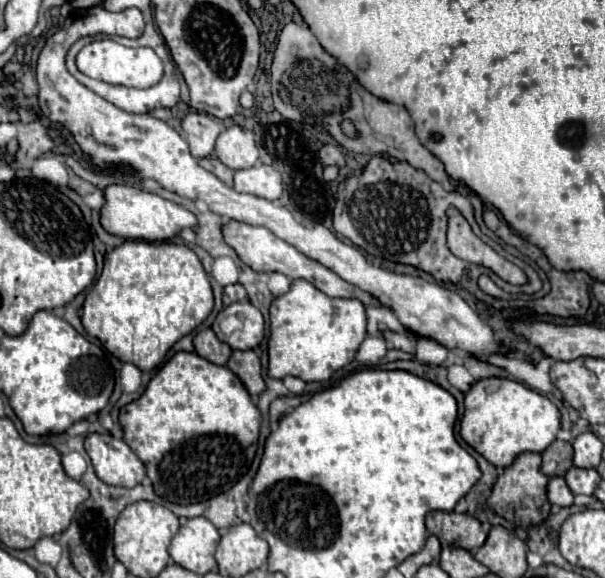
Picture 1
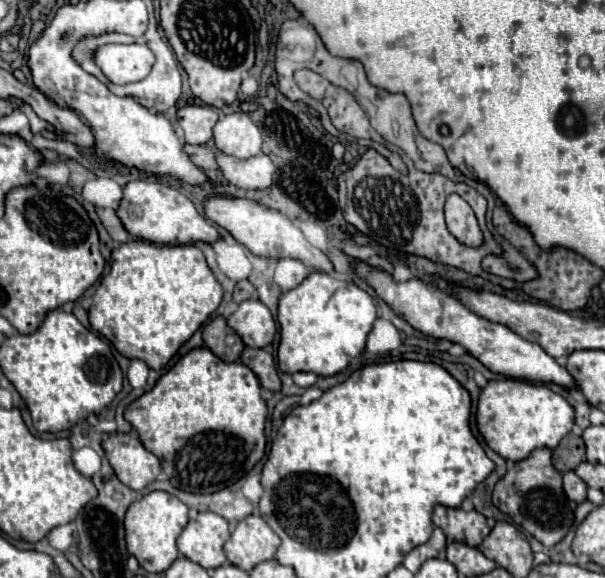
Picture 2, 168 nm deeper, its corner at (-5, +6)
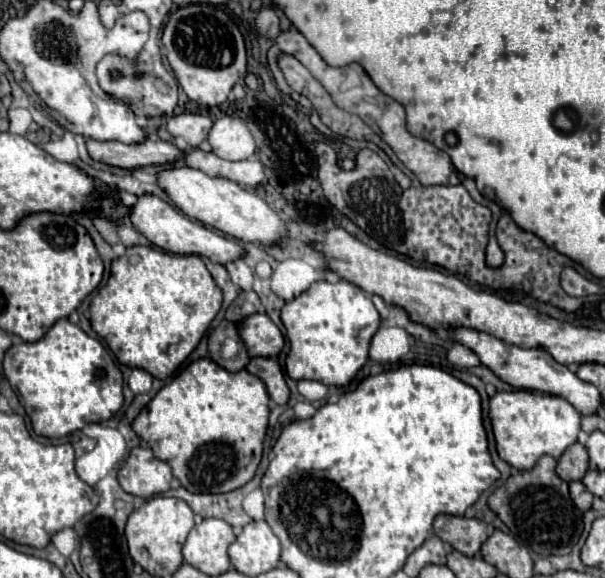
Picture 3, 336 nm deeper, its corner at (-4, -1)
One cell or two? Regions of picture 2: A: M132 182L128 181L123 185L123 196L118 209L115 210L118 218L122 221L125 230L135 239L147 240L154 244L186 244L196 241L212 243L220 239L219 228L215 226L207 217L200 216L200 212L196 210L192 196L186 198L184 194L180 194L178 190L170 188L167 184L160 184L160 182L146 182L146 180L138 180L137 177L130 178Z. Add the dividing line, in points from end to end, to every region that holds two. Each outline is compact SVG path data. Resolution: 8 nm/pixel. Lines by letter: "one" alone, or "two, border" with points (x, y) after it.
A: one

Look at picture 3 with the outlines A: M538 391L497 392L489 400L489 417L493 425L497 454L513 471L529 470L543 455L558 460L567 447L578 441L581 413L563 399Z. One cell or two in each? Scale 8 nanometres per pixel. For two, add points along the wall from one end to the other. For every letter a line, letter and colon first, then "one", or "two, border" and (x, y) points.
A: one

